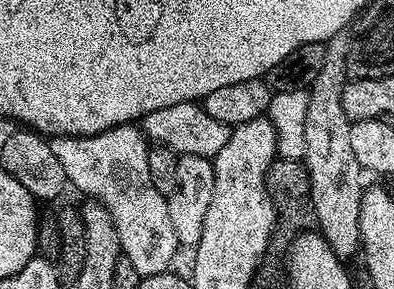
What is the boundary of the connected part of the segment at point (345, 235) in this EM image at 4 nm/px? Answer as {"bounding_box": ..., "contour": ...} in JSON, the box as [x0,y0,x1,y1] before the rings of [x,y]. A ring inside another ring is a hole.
{"bounding_box":[303,31,365,262],"contour":[[[346,31],[338,32],[337,35],[333,37],[332,40],[326,41],[327,49],[325,50],[325,62],[321,65],[321,70],[317,73],[317,78],[309,89],[309,111],[305,114],[305,154],[303,155],[303,160],[307,165],[307,173],[309,174],[309,182],[311,183],[311,207],[315,222],[318,222],[318,229],[320,235],[324,236],[330,244],[330,248],[334,250],[340,260],[347,262],[350,261],[349,258],[353,257],[355,252],[361,246],[360,241],[360,210],[361,210],[361,198],[363,197],[363,189],[365,187],[365,181],[363,181],[364,173],[361,171],[359,163],[357,162],[357,157],[353,155],[353,149],[351,143],[349,142],[349,130],[352,126],[352,121],[348,120],[345,110],[341,106],[341,94],[345,90],[347,81],[349,79],[347,75],[347,57],[349,55],[349,36]]]}

